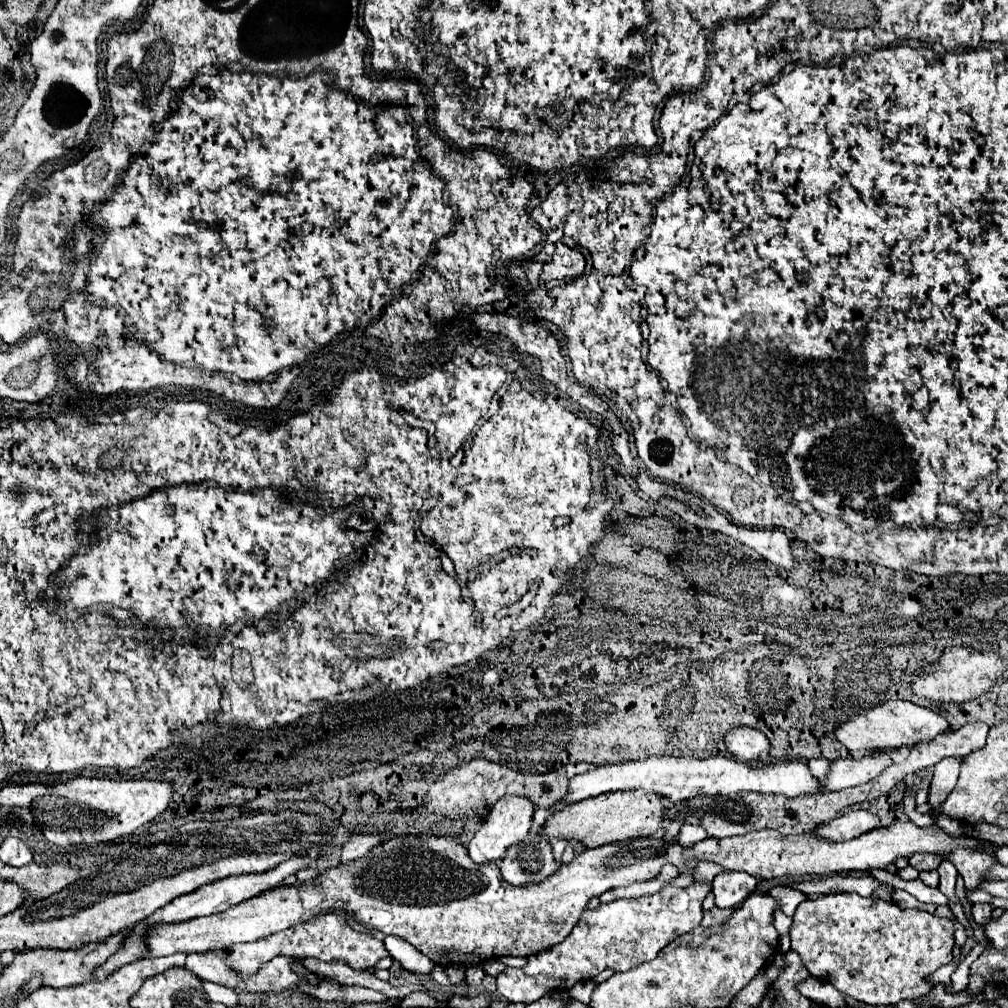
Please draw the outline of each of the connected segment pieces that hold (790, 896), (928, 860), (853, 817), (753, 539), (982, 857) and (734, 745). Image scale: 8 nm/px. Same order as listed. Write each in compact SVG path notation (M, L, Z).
M772 887L772 889L768 891L768 895L772 895L774 899L780 901L780 905L782 905L782 909L784 909L784 913L786 913L788 917L792 917L794 911L796 911L796 907L798 907L798 903L802 903L802 901L806 899L804 893L790 891L790 887Z
M916 853L908 861L918 871L932 871L932 869L938 869L938 865L940 865L942 859L938 855L934 855L934 853Z
M858 809L858 811L850 811L846 815L832 819L830 823L814 829L812 833L818 837L824 837L824 839L846 841L846 839L854 839L858 835L864 835L868 831L874 831L878 827L882 827L882 823L876 815L872 815L870 811Z
M742 527L742 543L758 551L768 561L790 569L794 555L790 551L790 539L780 529L746 529Z
M956 849L946 855L948 861L954 863L960 875L964 875L966 881L966 893L972 893L974 887L978 887L980 877L996 863L996 857L986 851L972 851L972 849Z
M734 727L724 735L724 743L728 751L740 761L758 761L768 755L770 743L766 735L752 727Z

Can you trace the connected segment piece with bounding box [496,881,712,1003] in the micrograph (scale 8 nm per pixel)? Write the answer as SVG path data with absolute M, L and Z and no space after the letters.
M694 881L686 889L660 889L654 895L638 897L638 899L618 899L610 903L602 903L596 909L584 909L580 923L572 929L572 933L558 945L548 947L536 955L528 957L526 967L514 969L506 967L504 973L496 977L498 981L498 991L510 1001L510 1003L534 1003L536 999L544 997L548 991L570 991L578 981L588 981L594 979L598 973L604 969L614 969L614 971L628 971L640 963L652 961L670 941L676 937L694 931L700 921L702 921L702 901L704 897L712 891L710 883Z

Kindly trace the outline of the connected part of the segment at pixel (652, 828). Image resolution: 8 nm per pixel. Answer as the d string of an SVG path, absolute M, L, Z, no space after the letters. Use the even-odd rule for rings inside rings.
M642 789L612 791L554 811L546 821L542 833L546 833L546 839L568 839L572 843L582 843L584 847L600 847L606 843L656 835L660 829L664 829L664 811L664 797L658 793Z

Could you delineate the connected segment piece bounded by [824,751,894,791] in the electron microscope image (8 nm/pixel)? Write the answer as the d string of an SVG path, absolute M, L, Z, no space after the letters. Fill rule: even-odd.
M878 751L860 759L838 759L832 763L832 771L824 779L826 791L856 787L868 783L876 775L880 775L886 767L890 767L894 751Z

